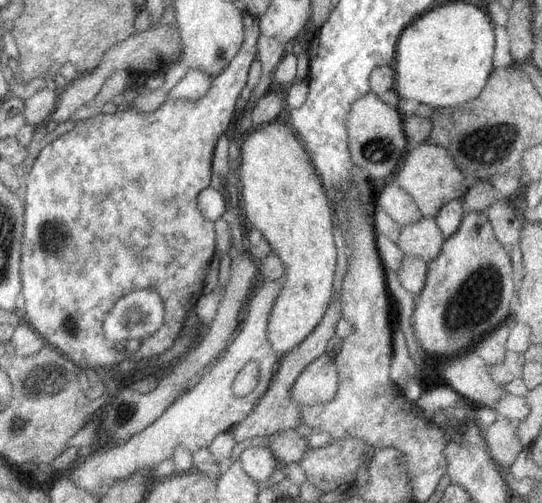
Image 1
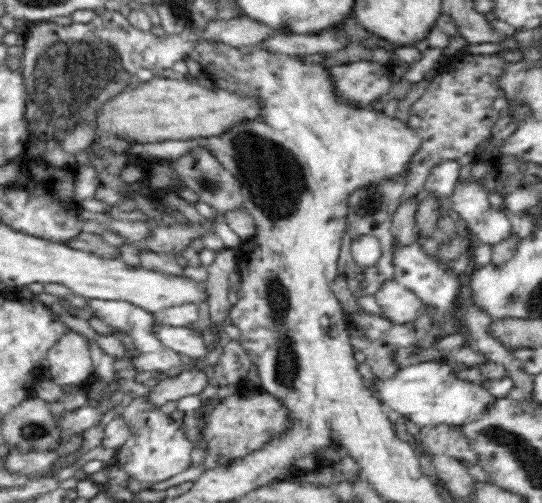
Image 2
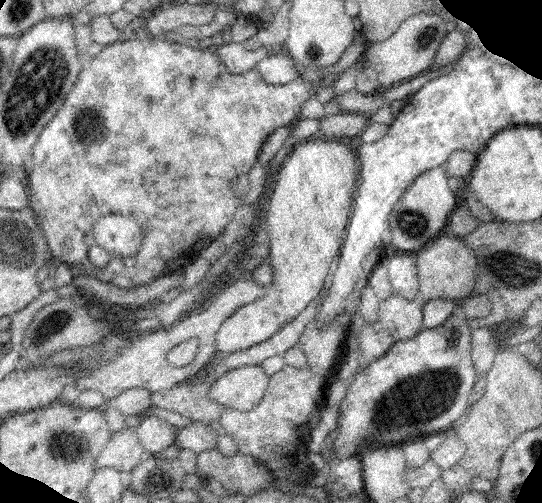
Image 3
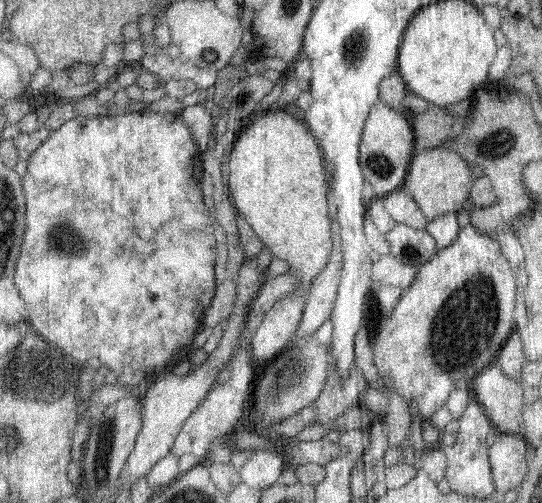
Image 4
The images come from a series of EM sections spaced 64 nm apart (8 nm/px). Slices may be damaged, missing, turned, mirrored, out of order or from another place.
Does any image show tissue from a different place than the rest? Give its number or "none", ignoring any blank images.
2

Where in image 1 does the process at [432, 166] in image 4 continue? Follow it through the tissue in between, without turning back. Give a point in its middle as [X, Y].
[429, 176]

